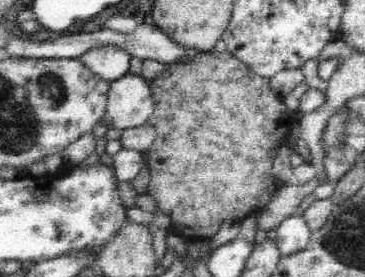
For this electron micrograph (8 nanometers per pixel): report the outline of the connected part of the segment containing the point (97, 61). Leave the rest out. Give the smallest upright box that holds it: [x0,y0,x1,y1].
[77,46,130,82]

